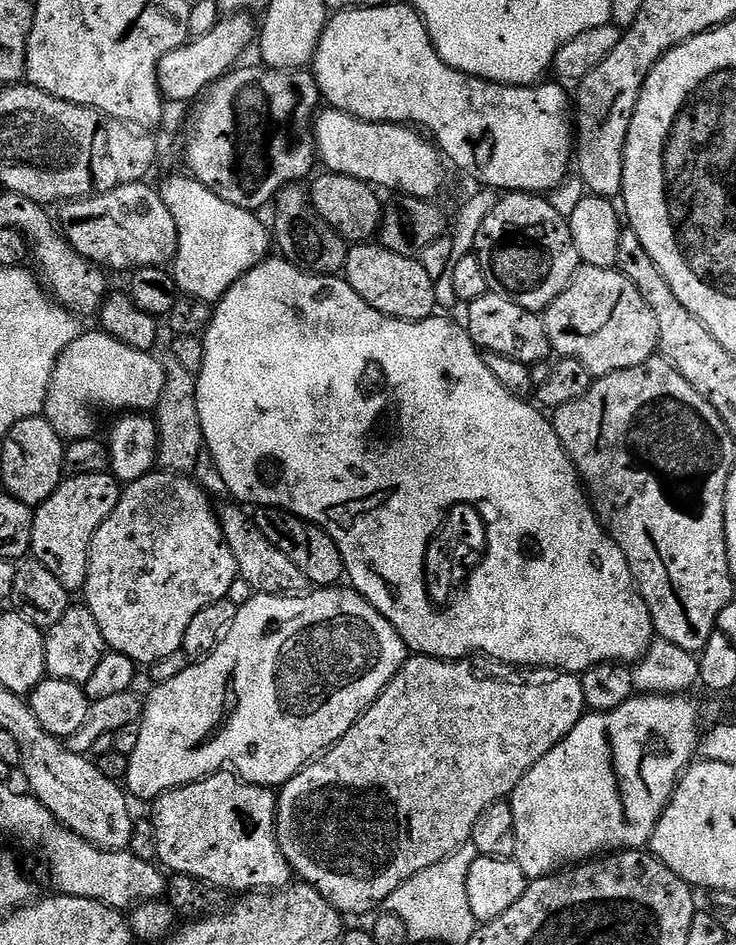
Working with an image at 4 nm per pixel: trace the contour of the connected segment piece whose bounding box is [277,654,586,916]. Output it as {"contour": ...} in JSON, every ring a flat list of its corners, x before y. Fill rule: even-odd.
{"contour":[[413,655,404,661,400,672,386,686,386,690,356,719,356,725,338,743,325,751,315,762,307,764,294,778,279,789,277,809,277,835,280,848,292,865,295,875,301,876,305,885,325,896,337,911,360,916,375,904,383,905,411,876,442,862,451,852,457,852,469,843,478,818,492,804,511,797,512,791,537,762,546,758,554,746,564,743,574,726,586,714,584,685,575,675,556,674,549,684,511,684,508,680,487,680,479,676,468,662,435,660,433,656]]}

